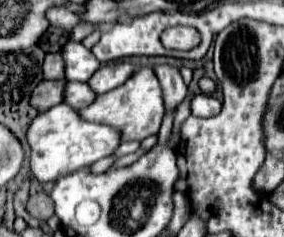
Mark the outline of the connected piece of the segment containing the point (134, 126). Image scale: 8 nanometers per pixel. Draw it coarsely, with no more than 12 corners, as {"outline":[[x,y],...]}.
{"outline":[[150,67],[78,113],[122,143],[156,135],[162,89]]}

